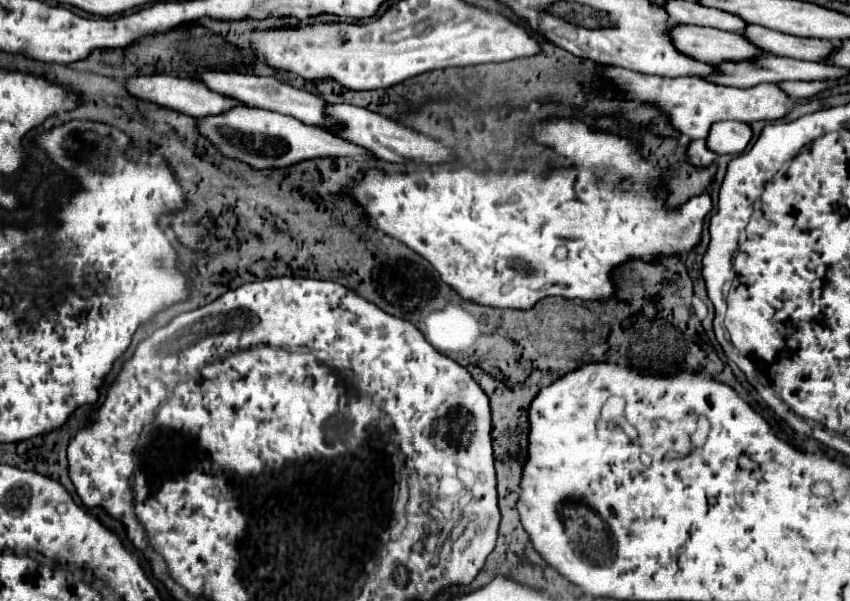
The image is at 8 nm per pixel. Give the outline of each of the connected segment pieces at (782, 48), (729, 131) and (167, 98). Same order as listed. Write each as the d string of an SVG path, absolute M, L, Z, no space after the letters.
M746 25L742 35L766 55L782 55L782 57L794 57L804 61L822 61L824 55L832 51L832 41L794 37L758 25Z
M740 121L714 123L706 137L706 147L718 155L740 155L752 139L752 129Z
M152 75L152 77L132 77L128 79L128 87L132 91L132 95L140 95L140 99L146 101L154 101L162 107L170 107L174 111L192 115L192 117L208 117L208 115L222 115L238 105L244 105L238 99L226 97L222 93L216 93L212 89L206 87L204 81L200 79L180 79L180 77L170 77L170 75Z

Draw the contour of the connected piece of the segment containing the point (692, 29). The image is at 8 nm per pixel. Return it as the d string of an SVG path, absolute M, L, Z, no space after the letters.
M672 25L668 29L670 41L686 57L704 63L722 63L728 59L750 59L758 55L740 33L728 33L712 27L698 25Z

